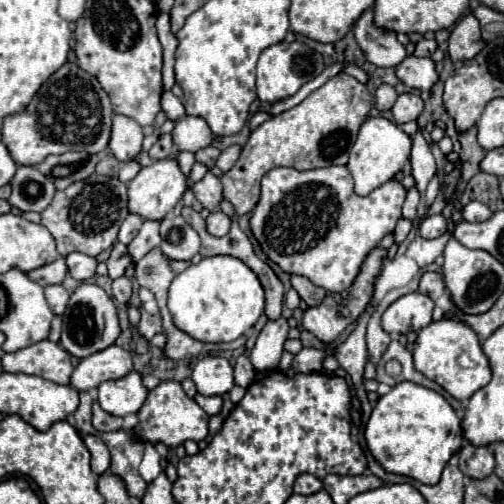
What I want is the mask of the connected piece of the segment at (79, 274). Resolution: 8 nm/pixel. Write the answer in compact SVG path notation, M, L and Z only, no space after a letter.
M71 252L65 256L67 262L67 270L75 280L89 280L91 276L95 276L95 268L97 268L97 260L91 256L85 256L81 252Z

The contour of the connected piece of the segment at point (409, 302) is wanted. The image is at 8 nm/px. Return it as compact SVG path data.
M411 292L395 300L383 312L383 330L389 334L407 334L411 330L419 332L431 324L433 300L421 292Z

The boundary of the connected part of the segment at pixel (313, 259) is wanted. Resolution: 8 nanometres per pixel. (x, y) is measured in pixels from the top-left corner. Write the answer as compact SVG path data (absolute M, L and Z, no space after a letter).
M327 166L323 170L275 168L261 180L261 198L249 218L249 228L269 260L279 264L283 272L305 276L315 286L339 294L351 288L359 274L359 266L365 262L367 254L377 248L379 240L395 230L395 224L401 218L405 194L407 190L399 182L389 180L369 196L361 198L353 192L353 178L345 166Z

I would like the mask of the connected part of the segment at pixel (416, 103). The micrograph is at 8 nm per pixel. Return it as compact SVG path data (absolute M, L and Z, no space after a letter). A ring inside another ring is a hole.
M401 94L395 102L395 106L391 108L393 112L393 118L397 124L405 124L409 120L417 120L419 114L423 112L423 100L419 94Z

